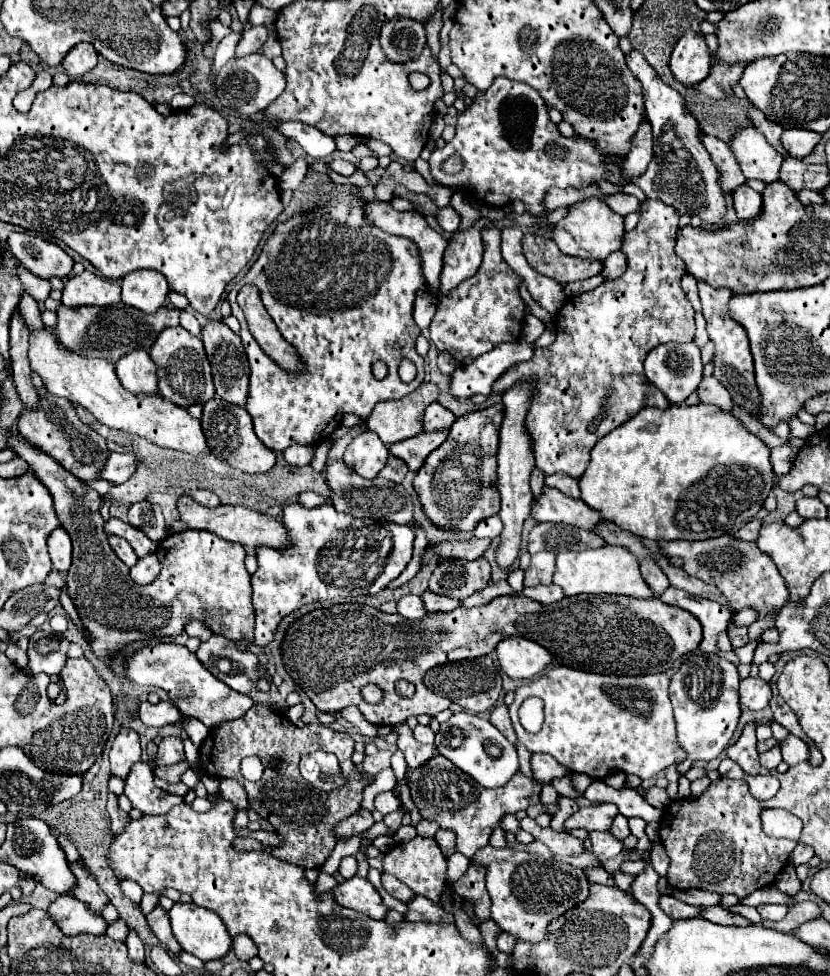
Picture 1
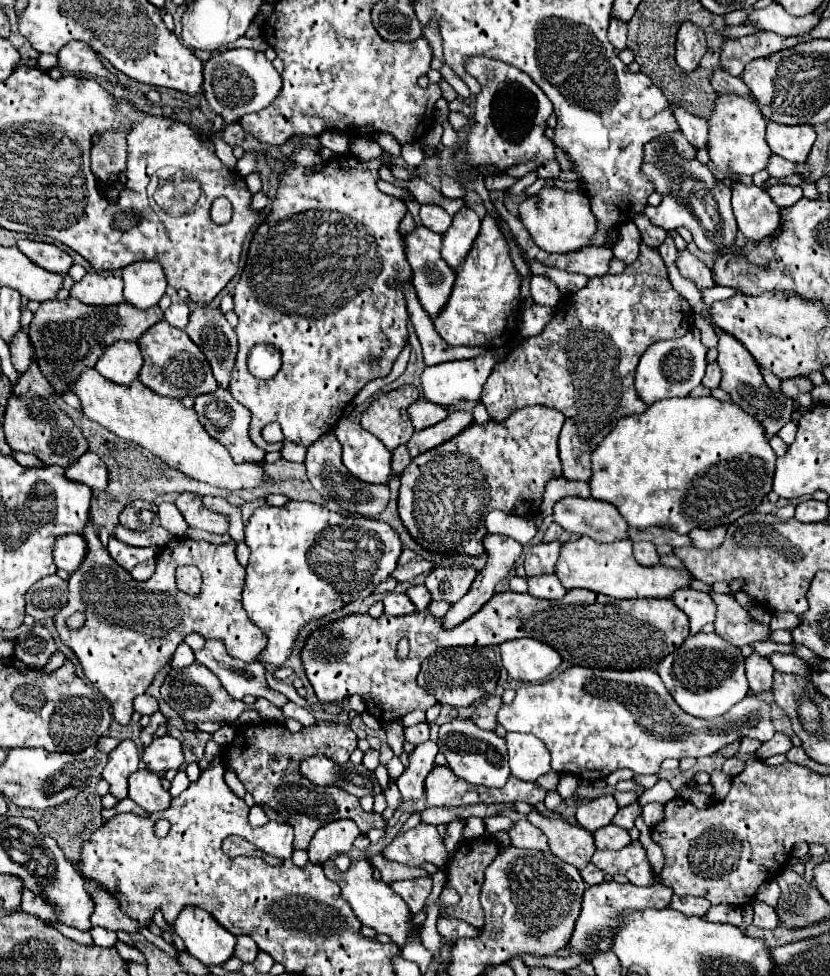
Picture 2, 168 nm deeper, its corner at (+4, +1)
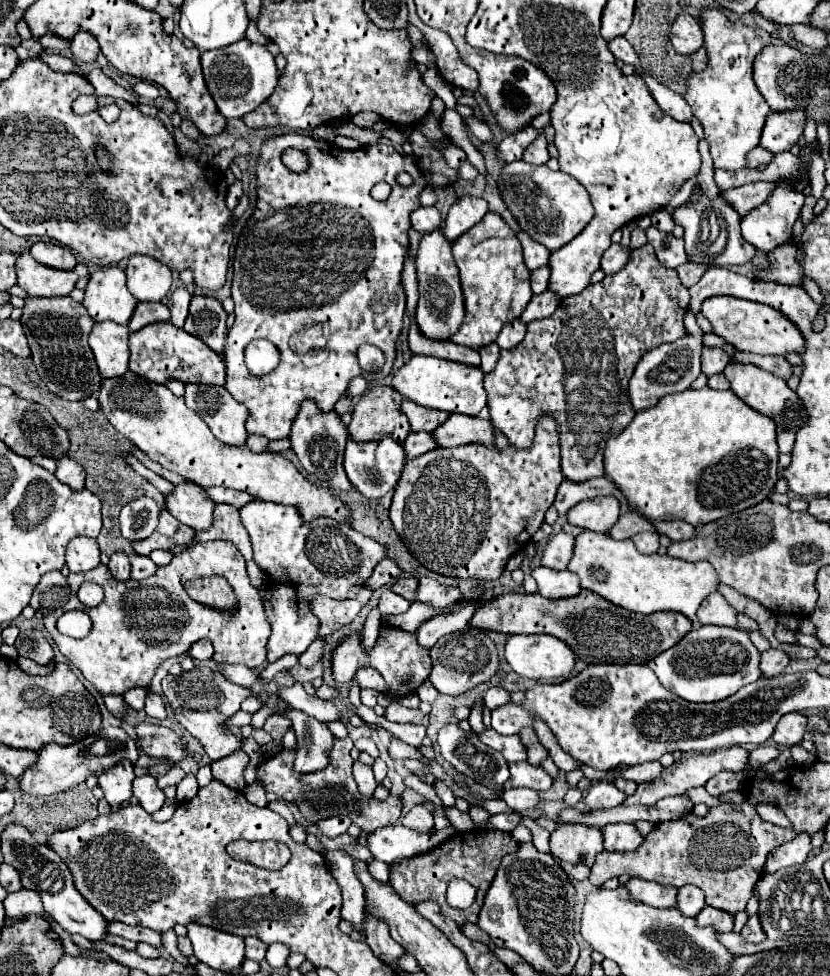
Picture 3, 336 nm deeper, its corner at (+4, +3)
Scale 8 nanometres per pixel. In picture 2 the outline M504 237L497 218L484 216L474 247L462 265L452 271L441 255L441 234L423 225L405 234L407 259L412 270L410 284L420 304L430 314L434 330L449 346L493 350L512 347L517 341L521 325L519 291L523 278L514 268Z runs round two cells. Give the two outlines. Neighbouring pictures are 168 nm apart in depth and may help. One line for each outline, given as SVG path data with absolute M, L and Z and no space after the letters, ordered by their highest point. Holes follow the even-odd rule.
M491 215L484 216L474 247L462 265L455 270L456 278L450 297L447 297L446 304L438 311L438 315L431 317L434 330L449 346L482 347L485 350L493 350L512 347L517 341L521 325L519 291L523 278L514 268L511 252L504 237L497 218Z
M415 226L411 232L405 234L405 246L407 246L407 259L412 270L410 284L416 292L420 304L425 308L430 317L438 315L447 297L450 297L451 290L456 278L455 271L445 264L441 255L443 239L441 234L429 230L426 226Z

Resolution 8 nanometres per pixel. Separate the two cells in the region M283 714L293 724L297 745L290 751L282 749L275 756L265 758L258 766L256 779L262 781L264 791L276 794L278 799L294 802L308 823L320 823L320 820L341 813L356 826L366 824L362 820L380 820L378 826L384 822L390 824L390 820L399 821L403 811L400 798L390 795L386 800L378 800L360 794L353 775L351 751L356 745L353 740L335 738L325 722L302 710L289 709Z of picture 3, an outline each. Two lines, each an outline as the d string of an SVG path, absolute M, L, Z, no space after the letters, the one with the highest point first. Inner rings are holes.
M289 709L283 714L291 720L297 740L294 748L297 750L293 762L294 771L299 774L311 774L329 766L335 736L327 724L302 710Z
M349 737L346 739L335 738L334 747L331 750L329 766L319 770L318 773L299 774L294 771L293 762L297 750L282 749L275 756L267 757L258 766L256 779L262 781L264 791L276 794L278 799L292 801L296 804L303 819L310 822L318 822L331 816L343 814L350 818L356 826L362 826L366 822L362 820L380 820L378 826L384 822L390 824L390 820L398 820L402 816L402 800L396 796L388 796L386 800L378 800L374 797L367 798L360 794L358 785L353 775L353 758L351 758L352 747L356 743Z

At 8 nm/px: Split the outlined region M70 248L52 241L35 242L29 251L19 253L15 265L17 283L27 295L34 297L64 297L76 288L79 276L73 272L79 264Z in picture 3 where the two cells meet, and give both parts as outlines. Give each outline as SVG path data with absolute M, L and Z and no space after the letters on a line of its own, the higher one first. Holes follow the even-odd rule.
M49 240L32 244L29 254L43 266L55 270L73 271L74 267L79 264L70 248Z
M29 251L17 255L15 269L20 288L34 297L69 296L79 278L76 272L43 266L30 256Z

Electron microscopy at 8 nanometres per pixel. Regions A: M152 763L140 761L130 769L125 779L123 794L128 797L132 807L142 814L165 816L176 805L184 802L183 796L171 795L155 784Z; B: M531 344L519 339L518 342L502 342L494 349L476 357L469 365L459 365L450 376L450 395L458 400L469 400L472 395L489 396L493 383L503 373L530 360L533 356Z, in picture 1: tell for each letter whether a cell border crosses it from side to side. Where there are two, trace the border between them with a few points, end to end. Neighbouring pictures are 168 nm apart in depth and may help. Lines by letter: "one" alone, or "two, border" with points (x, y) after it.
A: one
B: one

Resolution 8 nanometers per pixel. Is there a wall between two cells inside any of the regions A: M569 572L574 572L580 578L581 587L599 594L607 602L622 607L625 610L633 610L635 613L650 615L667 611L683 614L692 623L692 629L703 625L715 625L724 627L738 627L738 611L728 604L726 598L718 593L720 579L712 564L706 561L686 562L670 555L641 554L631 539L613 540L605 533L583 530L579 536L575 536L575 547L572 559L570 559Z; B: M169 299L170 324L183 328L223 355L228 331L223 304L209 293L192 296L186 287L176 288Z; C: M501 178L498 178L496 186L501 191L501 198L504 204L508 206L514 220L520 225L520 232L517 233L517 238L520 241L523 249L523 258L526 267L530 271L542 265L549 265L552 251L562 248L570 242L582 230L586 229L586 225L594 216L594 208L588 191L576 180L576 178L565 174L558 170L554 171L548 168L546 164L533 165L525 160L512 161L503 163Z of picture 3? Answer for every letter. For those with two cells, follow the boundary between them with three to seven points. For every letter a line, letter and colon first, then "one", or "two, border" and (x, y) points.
A: two, border (716, 591), (710, 593), (696, 610), (695, 615), (702, 625)
B: two, border (192, 296), (188, 305), (187, 316), (182, 324), (183, 327)
C: two, border (521, 231), (527, 233), (551, 251)

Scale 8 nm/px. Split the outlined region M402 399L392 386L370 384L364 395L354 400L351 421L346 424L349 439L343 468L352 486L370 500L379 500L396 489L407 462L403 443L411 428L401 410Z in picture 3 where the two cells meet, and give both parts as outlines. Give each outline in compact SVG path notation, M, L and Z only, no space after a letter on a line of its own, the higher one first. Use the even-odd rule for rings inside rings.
M370 384L370 387L361 398L354 400L351 410L351 421L347 425L349 439L354 442L379 441L382 438L394 438L397 442L404 443L407 434L411 432L408 417L401 410L403 396L392 386Z
M386 437L379 441L364 443L348 439L343 458L343 468L346 477L360 494L370 500L379 500L385 494L389 494L396 489L406 462L404 445L394 438Z

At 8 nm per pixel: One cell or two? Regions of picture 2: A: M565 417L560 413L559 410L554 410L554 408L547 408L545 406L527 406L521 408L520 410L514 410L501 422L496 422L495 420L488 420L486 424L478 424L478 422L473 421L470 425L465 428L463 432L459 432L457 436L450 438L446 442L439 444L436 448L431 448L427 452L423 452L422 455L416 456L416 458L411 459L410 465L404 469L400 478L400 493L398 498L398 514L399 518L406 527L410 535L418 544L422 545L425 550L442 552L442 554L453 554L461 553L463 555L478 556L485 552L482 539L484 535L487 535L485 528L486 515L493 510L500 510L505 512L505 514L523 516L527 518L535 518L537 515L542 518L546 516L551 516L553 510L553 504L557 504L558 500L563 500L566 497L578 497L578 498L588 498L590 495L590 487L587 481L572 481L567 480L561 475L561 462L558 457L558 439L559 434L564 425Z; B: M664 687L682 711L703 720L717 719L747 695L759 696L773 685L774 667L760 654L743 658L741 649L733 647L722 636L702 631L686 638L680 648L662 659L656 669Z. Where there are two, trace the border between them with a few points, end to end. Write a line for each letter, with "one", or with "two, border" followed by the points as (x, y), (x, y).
A: two, border (560, 475), (554, 476), (544, 486), (538, 506), (539, 514)
B: two, border (745, 659), (743, 667), (749, 694)

